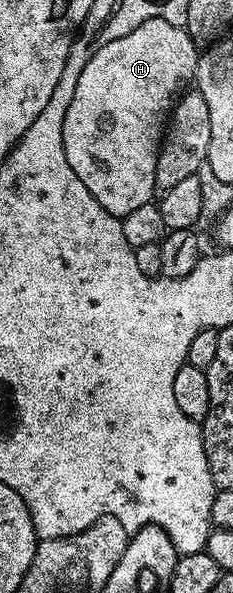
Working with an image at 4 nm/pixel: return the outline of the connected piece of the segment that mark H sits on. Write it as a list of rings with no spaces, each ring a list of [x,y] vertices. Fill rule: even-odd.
[[[146,19],[134,27],[130,35],[106,43],[106,47],[86,63],[82,75],[78,75],[78,87],[74,87],[74,99],[70,99],[70,107],[66,107],[66,123],[62,123],[62,147],[74,175],[86,183],[86,191],[90,191],[112,217],[125,217],[138,207],[153,204],[160,145],[173,106],[185,92],[187,81],[191,82],[196,76],[197,58],[198,46],[187,28],[166,23],[166,19]]]

